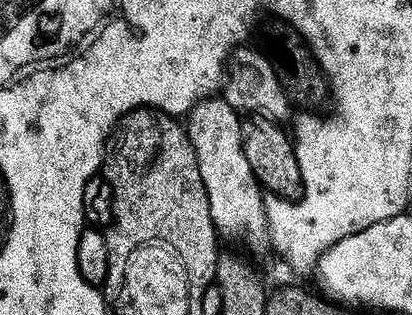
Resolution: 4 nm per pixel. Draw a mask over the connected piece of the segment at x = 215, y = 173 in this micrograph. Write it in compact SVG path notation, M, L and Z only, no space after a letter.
M222 96L199 99L185 118L187 135L193 144L201 180L209 196L210 215L220 235L243 240L259 252L269 246L268 229L264 214L263 192L241 148L240 113Z

